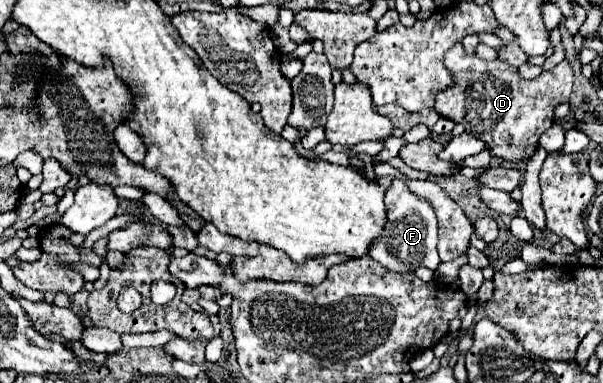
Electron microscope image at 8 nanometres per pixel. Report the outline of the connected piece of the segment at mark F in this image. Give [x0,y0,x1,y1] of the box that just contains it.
[369,180,439,272]

